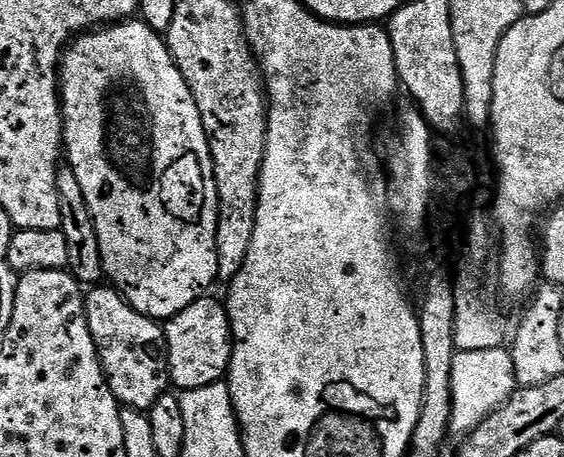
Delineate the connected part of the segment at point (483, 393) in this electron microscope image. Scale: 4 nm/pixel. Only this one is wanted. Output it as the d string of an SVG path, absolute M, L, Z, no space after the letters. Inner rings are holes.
M504 346L493 349L458 351L451 365L453 413L449 422L450 436L464 437L478 427L491 413L508 403L519 390L512 350Z

